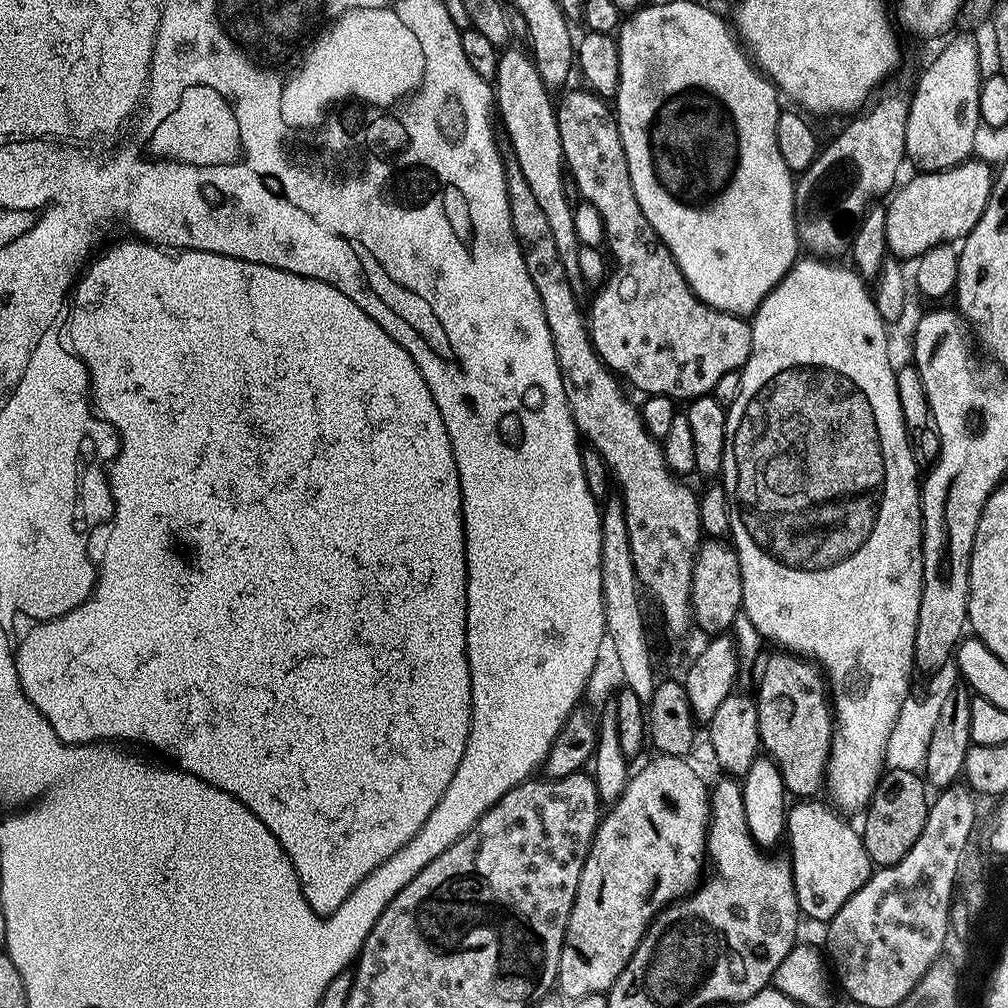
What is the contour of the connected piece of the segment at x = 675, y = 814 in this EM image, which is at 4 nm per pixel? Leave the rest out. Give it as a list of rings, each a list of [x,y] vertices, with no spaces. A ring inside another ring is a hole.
[[[659,754],[653,755],[653,757],[649,764],[642,765],[637,772],[635,769],[629,775],[628,784],[622,790],[621,797],[603,813],[601,822],[596,827],[596,833],[592,839],[590,854],[584,860],[582,874],[578,878],[578,890],[574,898],[574,906],[572,907],[572,913],[568,919],[566,934],[564,935],[564,945],[560,955],[560,969],[556,975],[559,995],[569,1001],[577,1000],[586,994],[594,994],[595,992],[607,993],[608,989],[612,987],[612,983],[618,978],[618,974],[622,974],[622,970],[630,962],[634,950],[640,945],[640,939],[646,934],[646,930],[653,918],[663,908],[667,908],[673,900],[687,896],[689,892],[693,891],[701,883],[702,877],[705,875],[706,853],[708,850],[708,822],[712,814],[709,785],[704,785],[703,778],[688,765],[689,761],[685,757],[662,756]]]

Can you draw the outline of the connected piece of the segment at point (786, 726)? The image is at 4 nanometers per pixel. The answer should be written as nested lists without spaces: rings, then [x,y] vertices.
[[[783,650],[775,654],[765,662],[760,685],[754,691],[760,743],[767,759],[778,766],[785,789],[796,798],[812,798],[825,787],[828,755],[832,753],[830,689],[825,673],[811,659]]]

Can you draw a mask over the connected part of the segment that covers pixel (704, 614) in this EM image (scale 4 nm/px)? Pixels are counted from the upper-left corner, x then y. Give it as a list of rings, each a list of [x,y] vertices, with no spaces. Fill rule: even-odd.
[[[716,538],[703,539],[692,571],[691,604],[695,627],[707,634],[727,633],[743,607],[743,598],[740,560],[735,549]]]

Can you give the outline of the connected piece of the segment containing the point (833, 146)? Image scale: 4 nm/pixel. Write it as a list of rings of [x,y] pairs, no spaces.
[[[888,92],[884,97],[881,98],[880,101],[877,102],[876,105],[873,103],[871,106],[865,107],[863,111],[859,114],[853,115],[851,117],[852,120],[848,125],[845,126],[844,129],[841,130],[840,133],[837,134],[836,137],[833,138],[829,144],[825,143],[823,145],[822,151],[819,156],[817,156],[816,161],[810,165],[810,167],[802,173],[802,175],[795,181],[794,191],[796,193],[796,235],[798,237],[799,243],[801,245],[804,244],[809,248],[809,253],[815,254],[820,258],[840,258],[836,256],[840,256],[849,251],[850,248],[850,224],[848,228],[847,220],[848,220],[848,212],[856,212],[855,214],[860,214],[865,211],[869,207],[870,202],[868,200],[872,200],[875,196],[884,196],[887,197],[889,193],[893,191],[897,187],[898,179],[896,180],[896,175],[900,172],[900,167],[906,164],[904,147],[906,146],[906,124],[907,124],[907,116],[908,116],[908,107],[909,107],[909,93],[904,92]]]

